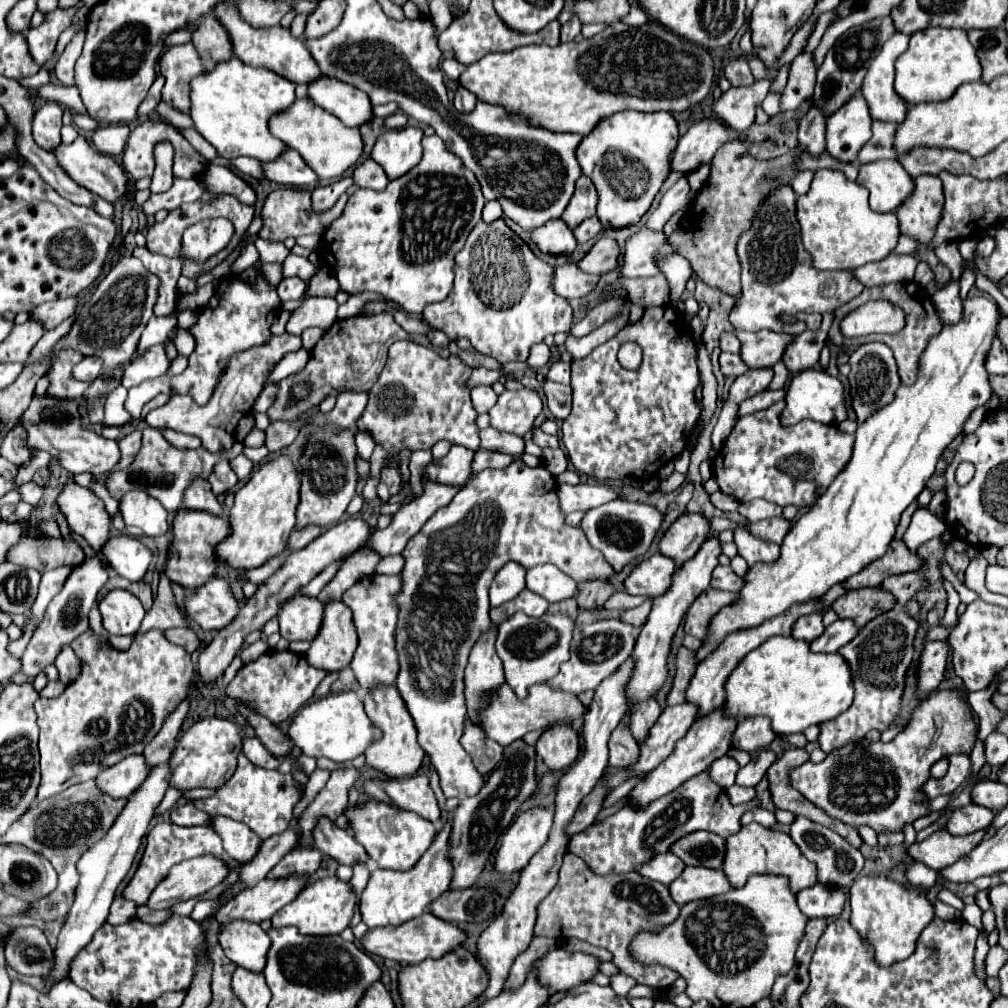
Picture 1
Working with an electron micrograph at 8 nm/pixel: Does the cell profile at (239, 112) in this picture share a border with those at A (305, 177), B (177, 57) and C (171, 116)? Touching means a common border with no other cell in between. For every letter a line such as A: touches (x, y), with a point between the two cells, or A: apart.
A: touches (277, 158)
B: touches (188, 90)
C: touches (191, 120)

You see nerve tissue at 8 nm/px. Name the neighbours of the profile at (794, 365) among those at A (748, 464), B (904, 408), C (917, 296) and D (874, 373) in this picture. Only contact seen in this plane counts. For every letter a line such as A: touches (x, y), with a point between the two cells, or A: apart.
A: apart
B: apart
C: touches (830, 325)
D: apart

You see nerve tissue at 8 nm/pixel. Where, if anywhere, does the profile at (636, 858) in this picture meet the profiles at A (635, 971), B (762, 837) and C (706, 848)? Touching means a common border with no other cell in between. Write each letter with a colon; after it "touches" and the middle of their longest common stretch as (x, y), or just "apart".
A: touches (593, 870)
B: touches (733, 833)
C: touches (696, 831)

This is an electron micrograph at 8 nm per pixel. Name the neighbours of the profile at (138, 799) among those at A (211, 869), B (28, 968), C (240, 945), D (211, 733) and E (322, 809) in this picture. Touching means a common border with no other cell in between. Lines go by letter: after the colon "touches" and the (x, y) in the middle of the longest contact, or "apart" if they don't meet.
A: apart
B: touches (54, 964)
C: apart
D: touches (170, 773)
E: apart

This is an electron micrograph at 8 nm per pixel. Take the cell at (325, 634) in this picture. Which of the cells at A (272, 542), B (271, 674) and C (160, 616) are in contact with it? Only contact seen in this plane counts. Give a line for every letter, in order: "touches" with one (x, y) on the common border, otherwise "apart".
A: apart
B: touches (314, 665)
C: apart

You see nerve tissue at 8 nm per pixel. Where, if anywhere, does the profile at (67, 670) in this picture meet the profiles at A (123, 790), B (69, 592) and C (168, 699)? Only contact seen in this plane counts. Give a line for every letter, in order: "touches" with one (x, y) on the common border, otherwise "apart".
A: apart
B: touches (60, 651)
C: touches (78, 660)

